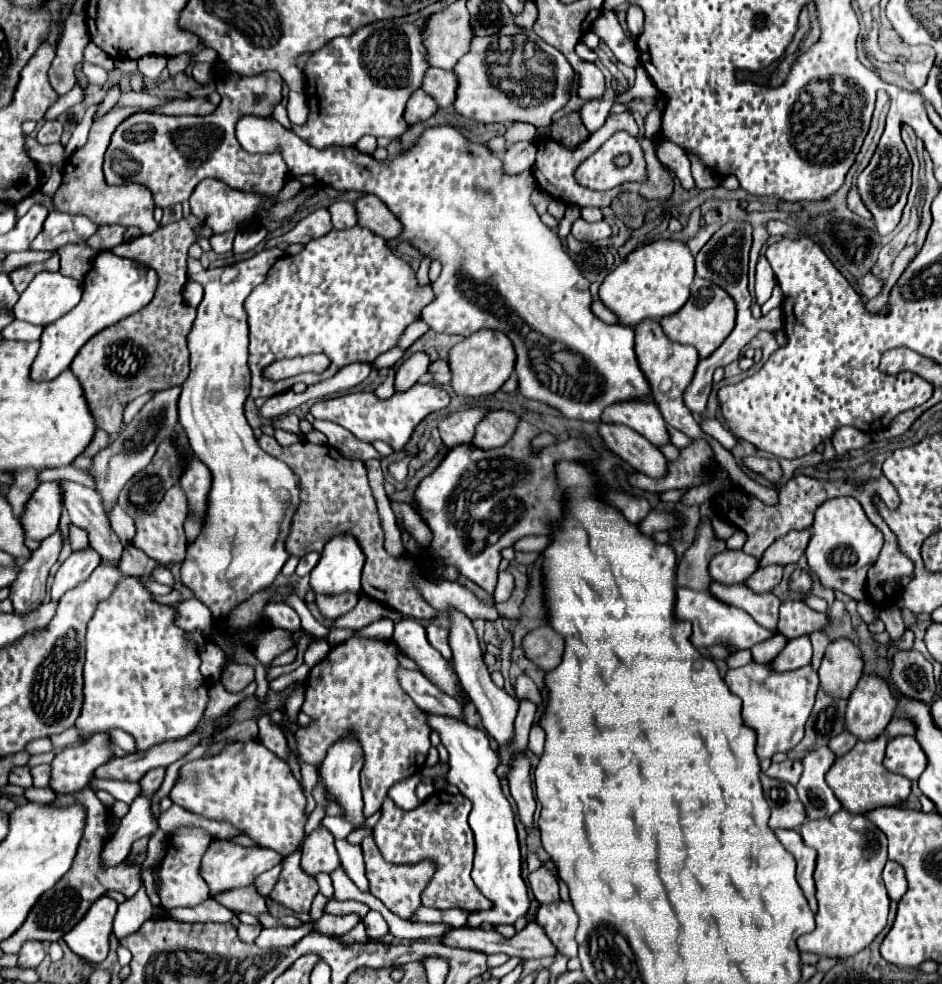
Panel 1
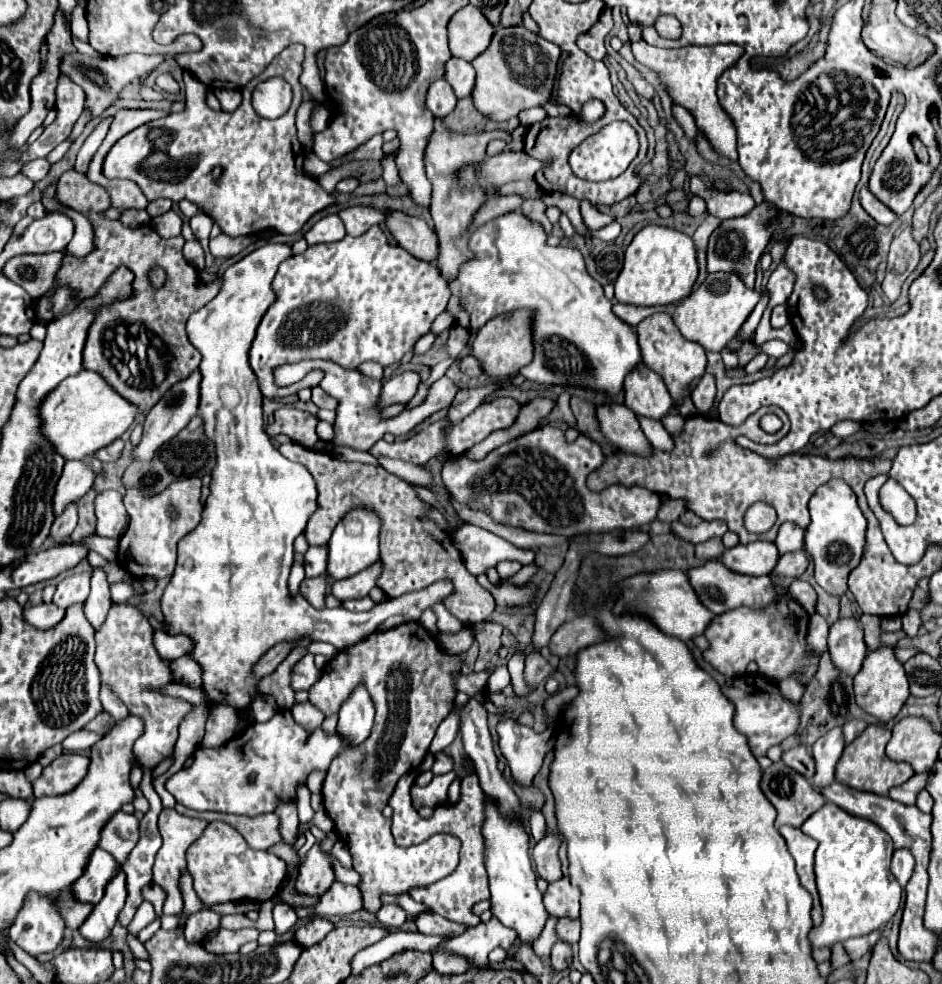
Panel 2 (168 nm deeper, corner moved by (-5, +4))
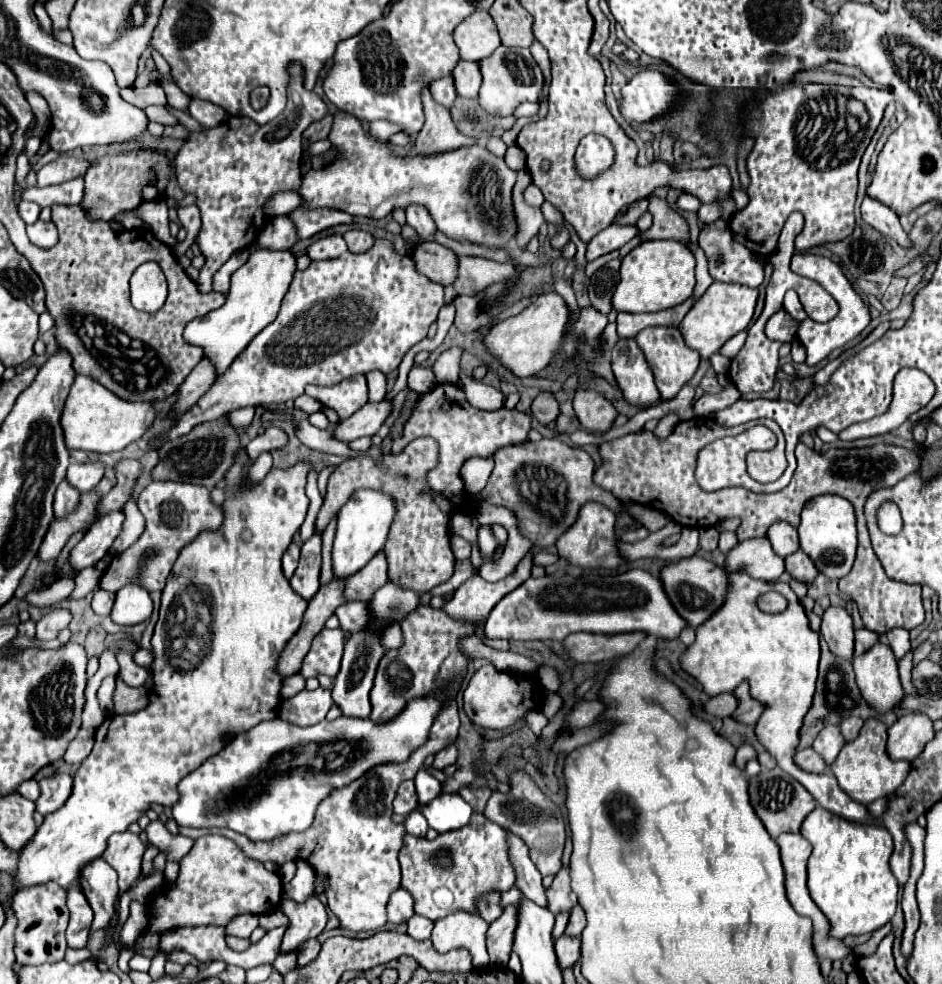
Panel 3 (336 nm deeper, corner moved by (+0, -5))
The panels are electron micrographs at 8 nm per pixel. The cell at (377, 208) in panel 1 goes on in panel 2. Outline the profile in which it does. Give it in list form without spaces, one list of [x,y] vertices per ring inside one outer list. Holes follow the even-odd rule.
[[[388,212],[386,226],[390,228],[396,242],[414,258],[426,262],[438,260],[438,236],[424,220],[406,216],[402,212]]]

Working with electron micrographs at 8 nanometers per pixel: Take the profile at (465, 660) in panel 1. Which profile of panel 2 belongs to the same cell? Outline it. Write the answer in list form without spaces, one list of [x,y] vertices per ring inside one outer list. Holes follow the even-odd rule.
[[[504,720],[498,724],[500,750],[506,756],[512,776],[522,786],[528,786],[538,774],[544,756],[554,748],[556,736],[544,736],[526,728],[514,720]]]

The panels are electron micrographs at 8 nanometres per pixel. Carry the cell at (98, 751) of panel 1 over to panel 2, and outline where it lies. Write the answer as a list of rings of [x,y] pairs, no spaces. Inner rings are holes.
[[[64,752],[52,764],[42,770],[42,776],[32,782],[34,798],[42,796],[58,796],[70,792],[88,770],[88,758],[82,754]]]

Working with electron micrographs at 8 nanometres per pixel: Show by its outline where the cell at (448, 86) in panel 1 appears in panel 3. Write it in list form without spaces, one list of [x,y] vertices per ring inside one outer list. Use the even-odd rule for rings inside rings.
[[[459,61],[457,67],[453,69],[453,79],[455,79],[455,89],[457,89],[457,95],[459,97],[465,97],[465,99],[475,99],[477,93],[479,93],[479,69],[477,69],[477,63],[471,63],[471,61]]]

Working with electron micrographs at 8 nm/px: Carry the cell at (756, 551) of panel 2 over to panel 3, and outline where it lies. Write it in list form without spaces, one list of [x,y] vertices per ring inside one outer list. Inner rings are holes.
[[[763,537],[757,541],[743,541],[733,547],[727,555],[725,569],[729,569],[729,573],[747,573],[753,579],[771,583],[783,575],[785,563],[771,549],[769,539]]]

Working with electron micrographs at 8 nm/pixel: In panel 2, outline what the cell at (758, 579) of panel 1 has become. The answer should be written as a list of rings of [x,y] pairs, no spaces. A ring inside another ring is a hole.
[[[798,550],[780,556],[774,574],[780,578],[800,578],[806,568],[808,568],[808,554],[806,550]]]

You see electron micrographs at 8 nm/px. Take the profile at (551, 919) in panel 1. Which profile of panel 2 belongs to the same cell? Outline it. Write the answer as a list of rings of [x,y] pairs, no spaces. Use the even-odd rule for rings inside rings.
[[[562,876],[562,880],[556,880],[554,884],[548,886],[544,892],[544,904],[546,910],[552,916],[568,916],[568,918],[578,918],[580,916],[580,904],[578,904],[580,892],[570,884],[568,876]]]

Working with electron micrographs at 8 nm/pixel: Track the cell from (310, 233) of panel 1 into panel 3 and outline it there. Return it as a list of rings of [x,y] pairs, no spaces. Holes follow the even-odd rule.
[[[327,235],[327,237],[321,237],[317,239],[315,243],[309,245],[307,249],[307,255],[311,259],[333,259],[333,257],[339,257],[347,251],[347,245],[343,241],[341,235]]]

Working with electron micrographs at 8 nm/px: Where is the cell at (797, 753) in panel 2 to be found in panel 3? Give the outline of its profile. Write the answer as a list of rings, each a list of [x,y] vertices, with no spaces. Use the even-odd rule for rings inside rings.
[[[811,747],[797,751],[795,763],[807,773],[825,773],[825,761],[821,761],[821,757],[817,757],[817,753]]]

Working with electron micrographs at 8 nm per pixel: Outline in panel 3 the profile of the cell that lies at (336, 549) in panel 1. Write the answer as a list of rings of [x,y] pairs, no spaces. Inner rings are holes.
[[[359,489],[353,497],[341,507],[337,517],[337,533],[333,543],[333,573],[335,579],[347,579],[359,569],[363,569],[381,549],[395,513],[393,499],[381,491]]]

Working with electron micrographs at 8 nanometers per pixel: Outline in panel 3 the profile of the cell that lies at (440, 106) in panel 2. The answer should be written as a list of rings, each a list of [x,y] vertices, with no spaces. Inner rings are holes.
[[[445,77],[441,81],[433,81],[433,85],[429,85],[429,91],[431,91],[433,101],[437,101],[439,105],[443,105],[445,109],[453,107],[453,101],[455,101],[457,95],[455,95],[451,77]]]

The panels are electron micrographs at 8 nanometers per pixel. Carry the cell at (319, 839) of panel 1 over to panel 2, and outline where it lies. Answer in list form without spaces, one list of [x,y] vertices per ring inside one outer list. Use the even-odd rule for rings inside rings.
[[[314,844],[306,856],[306,862],[302,864],[296,880],[296,892],[304,896],[322,896],[326,890],[330,890],[334,882],[334,870],[330,866],[330,860],[320,852],[318,844]]]

